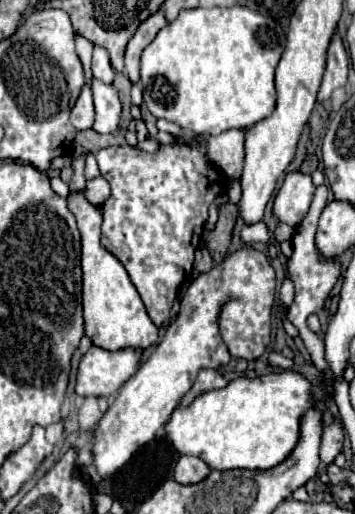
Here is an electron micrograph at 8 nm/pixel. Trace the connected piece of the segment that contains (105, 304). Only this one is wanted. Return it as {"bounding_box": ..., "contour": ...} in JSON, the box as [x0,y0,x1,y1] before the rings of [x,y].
{"bounding_box":[68,192,158,350],"contour":[[[84,192],[68,194],[68,210],[74,214],[80,236],[82,236],[82,304],[84,304],[84,330],[86,336],[104,350],[122,350],[122,348],[142,348],[158,340],[158,328],[146,314],[146,308],[120,260],[110,254],[100,244],[100,226],[102,226],[102,208],[88,202]]]}

